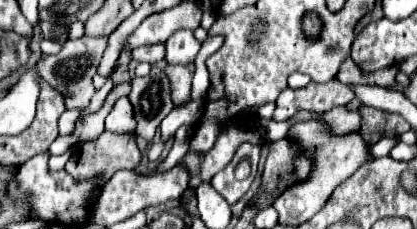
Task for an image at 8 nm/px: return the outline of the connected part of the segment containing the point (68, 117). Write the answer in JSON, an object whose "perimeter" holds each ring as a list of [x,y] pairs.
{"perimeter":[[[71,109],[71,111],[65,111],[61,115],[61,119],[59,119],[59,135],[69,135],[73,131],[73,125],[75,125],[79,113],[81,113],[79,109]]]}

